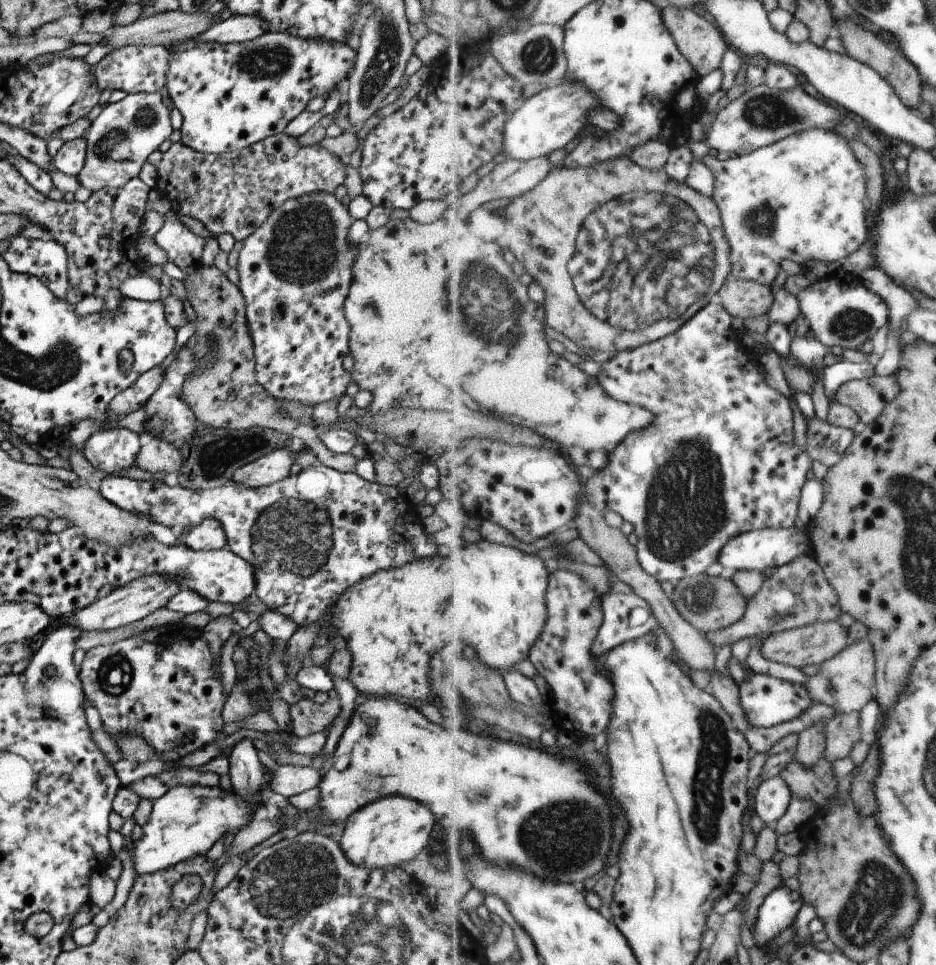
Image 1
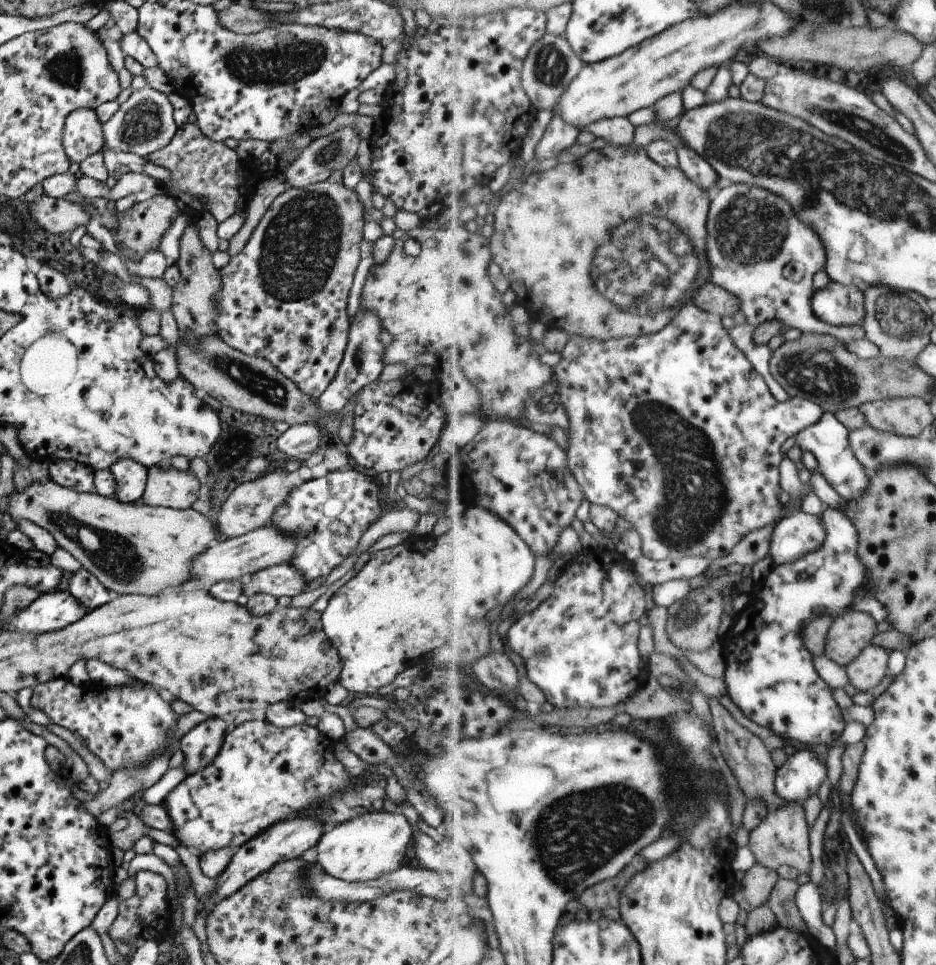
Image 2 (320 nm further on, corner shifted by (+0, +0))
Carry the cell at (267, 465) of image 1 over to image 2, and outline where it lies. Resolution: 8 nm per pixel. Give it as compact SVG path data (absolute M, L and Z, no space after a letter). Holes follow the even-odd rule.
M313 423L289 425L277 437L277 448L287 458L304 461L324 444L324 437Z

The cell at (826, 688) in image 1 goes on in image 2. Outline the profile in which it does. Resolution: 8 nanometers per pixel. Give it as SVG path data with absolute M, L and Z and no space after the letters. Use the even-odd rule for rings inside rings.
M867 645L857 658L846 666L851 684L859 691L871 690L881 684L890 672L889 655L890 651L885 647Z

